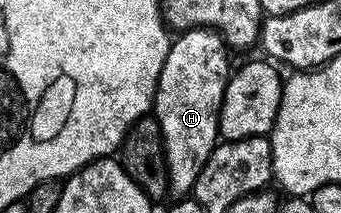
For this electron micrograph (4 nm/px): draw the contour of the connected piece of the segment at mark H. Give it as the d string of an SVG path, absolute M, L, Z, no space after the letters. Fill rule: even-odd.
M194 27L191 31L181 32L171 42L168 57L160 69L152 115L162 130L171 196L186 197L193 192L196 177L200 177L200 169L204 169L204 161L208 161L219 142L218 114L226 92L226 80L232 74L226 54L226 42L217 31Z

